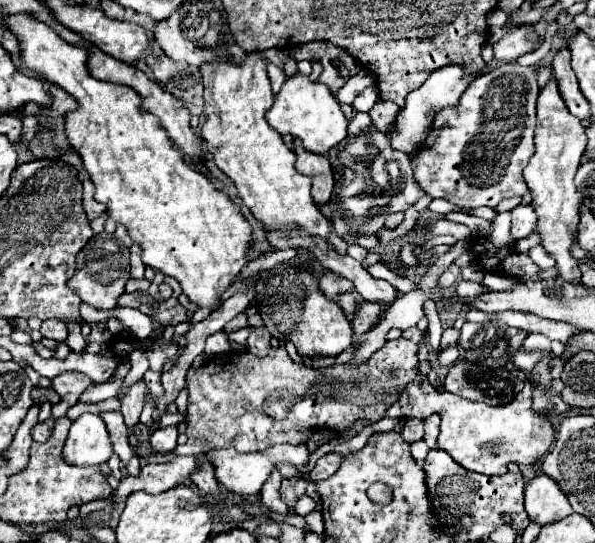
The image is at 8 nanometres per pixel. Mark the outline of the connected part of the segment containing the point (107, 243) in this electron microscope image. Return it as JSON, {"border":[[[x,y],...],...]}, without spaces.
{"border":[[[108,232],[92,236],[88,244],[78,252],[76,258],[76,274],[68,280],[68,288],[74,290],[82,302],[90,304],[96,310],[112,310],[124,294],[124,286],[130,278],[130,252],[128,248]]]}

